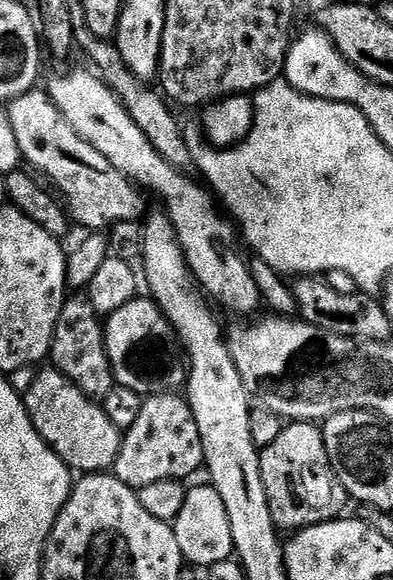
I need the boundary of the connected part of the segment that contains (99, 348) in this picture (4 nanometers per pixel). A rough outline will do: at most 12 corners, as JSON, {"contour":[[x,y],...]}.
{"contour":[[65,297],[50,362],[90,399],[117,385],[104,322]]}

